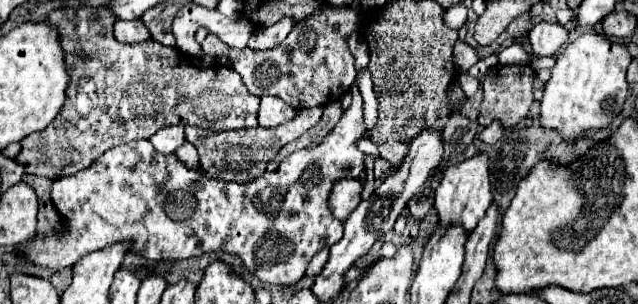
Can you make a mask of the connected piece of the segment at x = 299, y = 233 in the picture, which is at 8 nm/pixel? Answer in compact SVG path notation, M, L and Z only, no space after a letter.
M358 33L348 39L348 45L356 59L356 79L350 91L352 105L318 147L296 151L280 163L278 171L266 171L262 177L246 185L238 185L234 181L198 175L186 169L176 155L162 155L154 151L150 141L130 141L100 155L86 171L56 179L50 189L50 201L60 215L60 223L52 229L52 233L36 233L32 239L18 245L18 253L32 265L48 267L60 273L76 265L82 255L122 241L130 241L130 253L138 253L150 261L182 261L212 251L226 251L238 255L242 259L242 267L268 285L298 283L304 277L310 259L320 249L334 245L342 237L344 225L330 213L328 207L332 185L344 177L358 179L364 171L364 153L358 149L358 139L364 137L366 123L364 103L358 91L358 73L368 67L368 49Z

